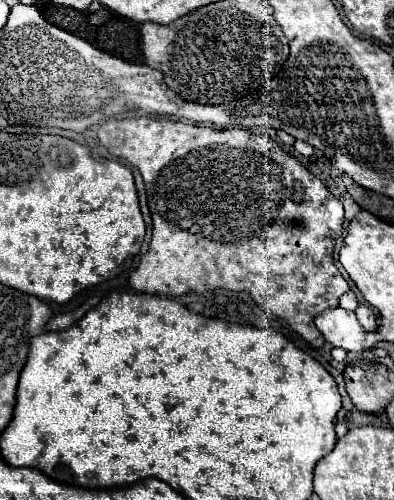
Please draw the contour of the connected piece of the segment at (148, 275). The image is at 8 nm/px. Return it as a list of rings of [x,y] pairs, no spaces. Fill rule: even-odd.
[[[137,117],[137,119],[121,119],[113,123],[105,123],[105,127],[99,127],[99,141],[101,145],[115,157],[121,157],[135,165],[145,181],[147,191],[153,197],[153,239],[149,245],[149,251],[143,255],[139,267],[131,273],[129,283],[137,293],[163,293],[163,295],[185,295],[189,291],[203,293],[213,291],[217,287],[225,287],[231,291],[247,291],[261,307],[273,311],[277,317],[287,321],[303,339],[307,339],[313,347],[323,347],[323,335],[317,331],[313,319],[323,313],[325,309],[335,309],[339,305],[339,297],[349,291],[347,281],[343,279],[341,271],[335,267],[333,261],[333,247],[335,239],[343,231],[343,205],[337,197],[333,197],[327,187],[313,175],[309,169],[305,169],[293,155],[283,151],[275,141],[271,141],[265,135],[253,135],[245,129],[227,129],[219,131],[205,125],[189,125],[179,121],[167,121],[167,119],[153,119],[153,117]],[[103,129],[107,131],[109,139],[103,139]],[[295,227],[301,227],[303,231],[295,231]]]

